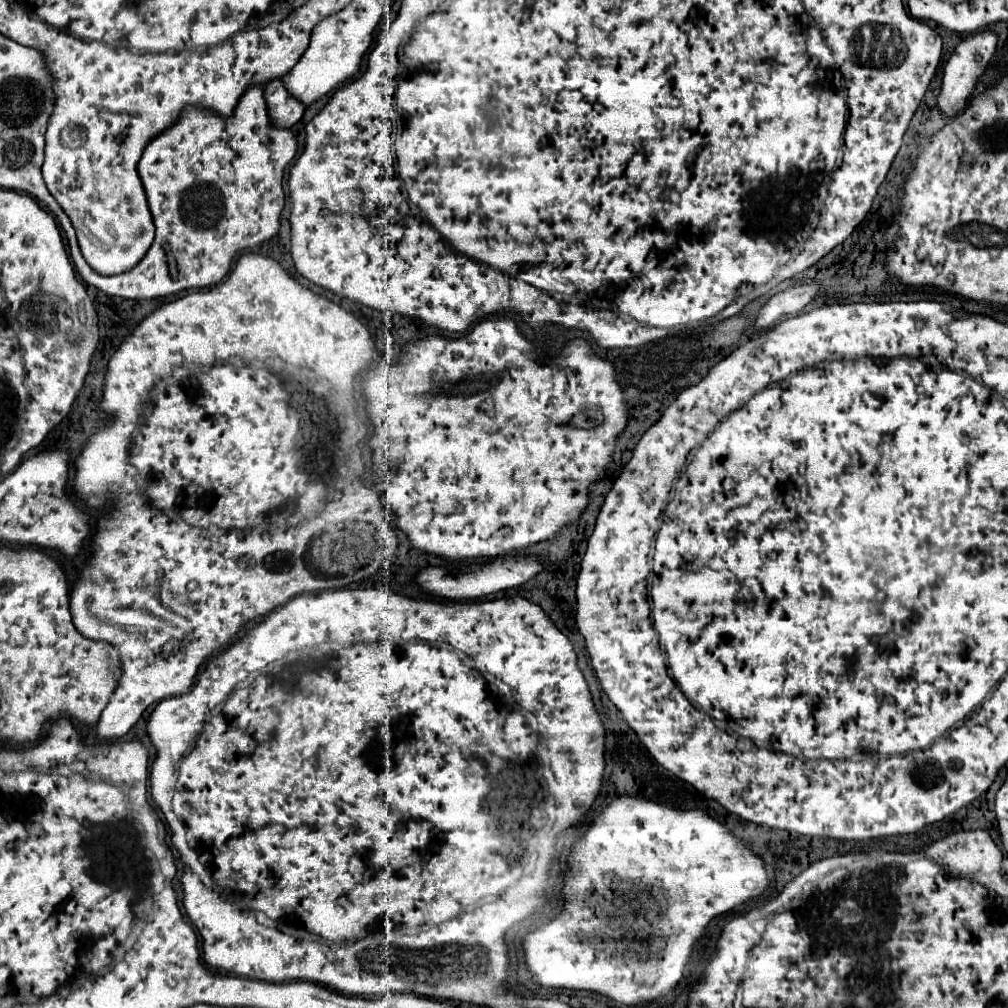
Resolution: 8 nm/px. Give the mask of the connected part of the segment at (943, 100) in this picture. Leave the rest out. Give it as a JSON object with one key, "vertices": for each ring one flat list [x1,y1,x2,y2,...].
{"vertices":[[982,31,982,33,974,33,970,37,966,37,964,41,958,43,958,47,954,49,952,57,948,59,948,63,944,65,944,77,942,77,942,91,938,95,938,107,946,113,946,115,956,115,960,109,966,107,968,97,972,95,980,75,984,73,994,49,998,43,998,35,994,31]]}

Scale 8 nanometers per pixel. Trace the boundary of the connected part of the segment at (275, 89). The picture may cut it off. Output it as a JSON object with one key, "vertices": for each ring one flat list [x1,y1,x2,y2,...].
{"vertices":[[282,79,270,81,266,85,266,103,268,103,270,117,280,127,292,127,294,123,298,123,300,117,304,115,304,109,306,109,302,101,296,101,296,97,292,97,288,93]]}

